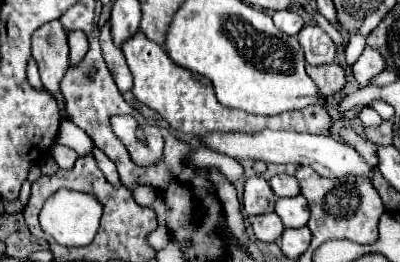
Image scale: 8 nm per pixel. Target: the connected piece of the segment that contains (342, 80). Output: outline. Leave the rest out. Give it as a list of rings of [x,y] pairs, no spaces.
[[[338,64],[328,66],[306,66],[308,76],[314,80],[319,94],[324,98],[340,92],[346,84],[346,70]]]

